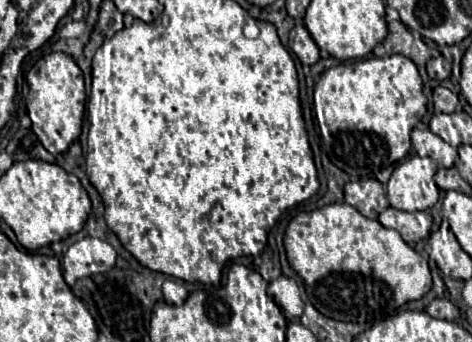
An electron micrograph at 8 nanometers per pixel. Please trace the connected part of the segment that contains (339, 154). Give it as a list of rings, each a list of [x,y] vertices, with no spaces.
[[[402,56],[364,58],[350,64],[338,64],[326,70],[315,85],[313,95],[315,118],[320,129],[323,147],[332,164],[350,176],[376,178],[386,184],[396,162],[410,152],[410,132],[426,114],[426,96],[422,92],[422,78],[416,64]]]

